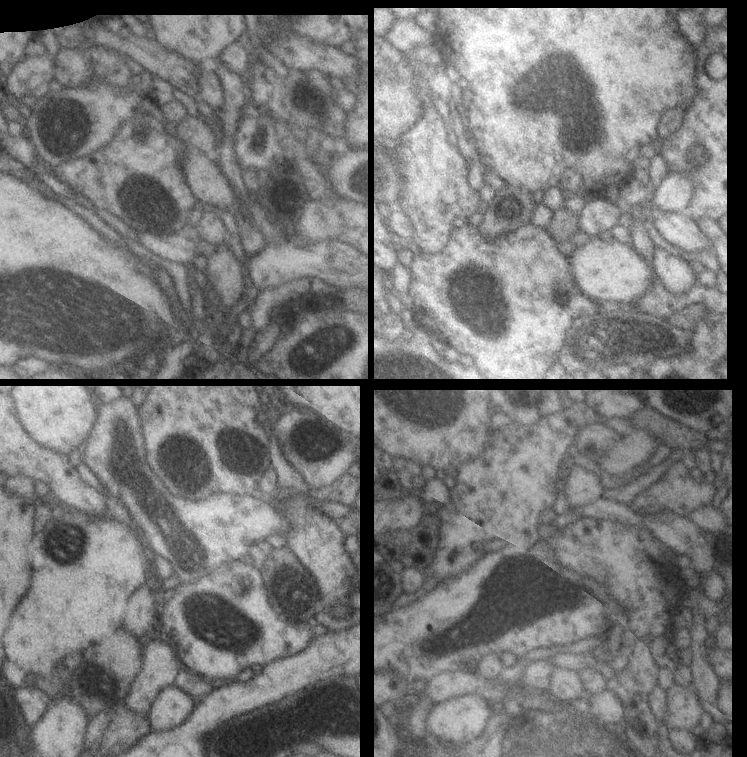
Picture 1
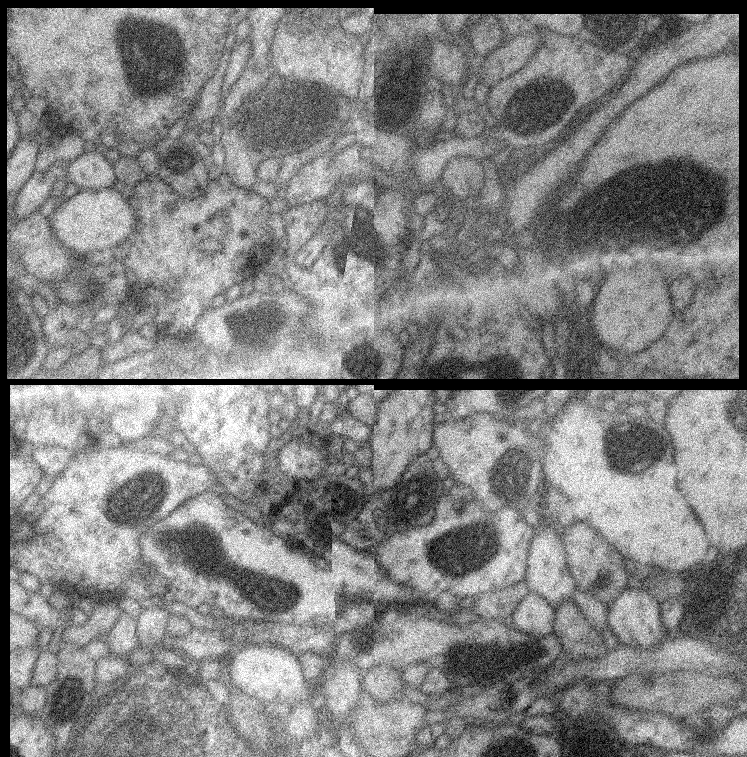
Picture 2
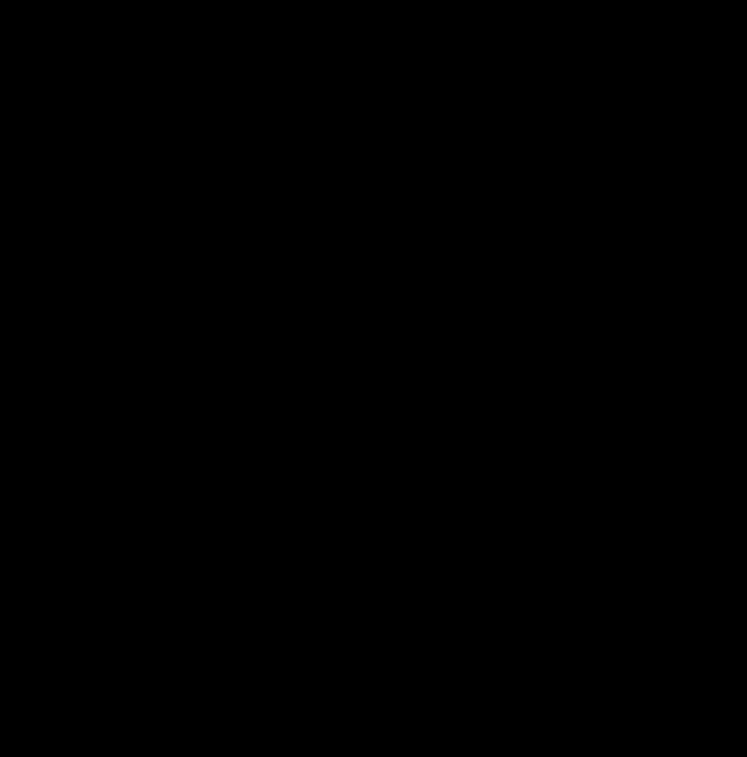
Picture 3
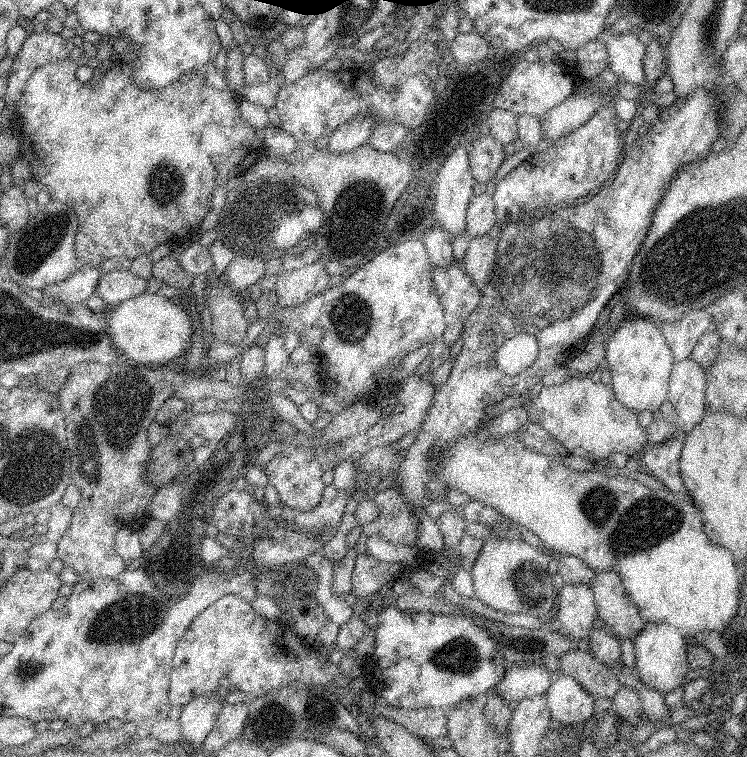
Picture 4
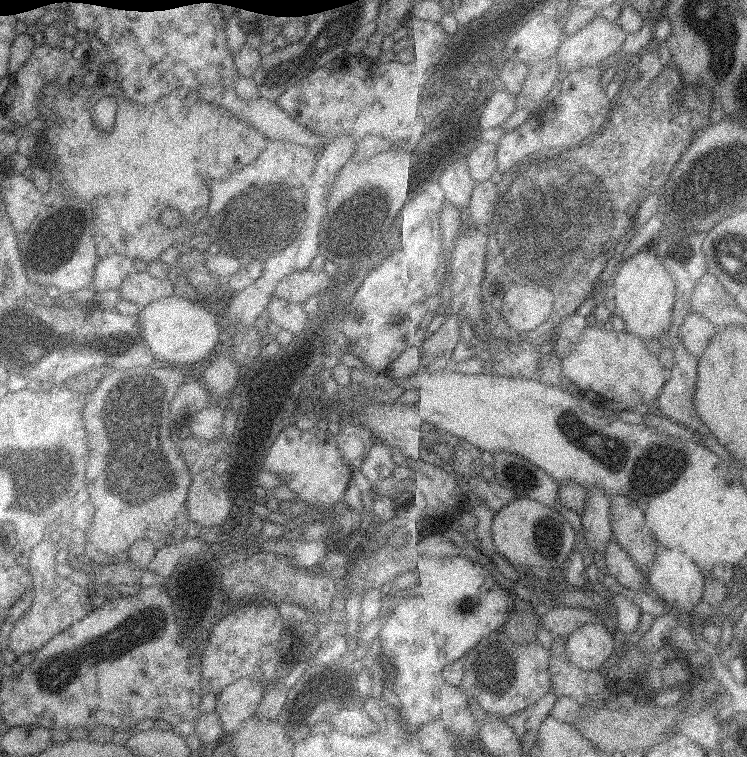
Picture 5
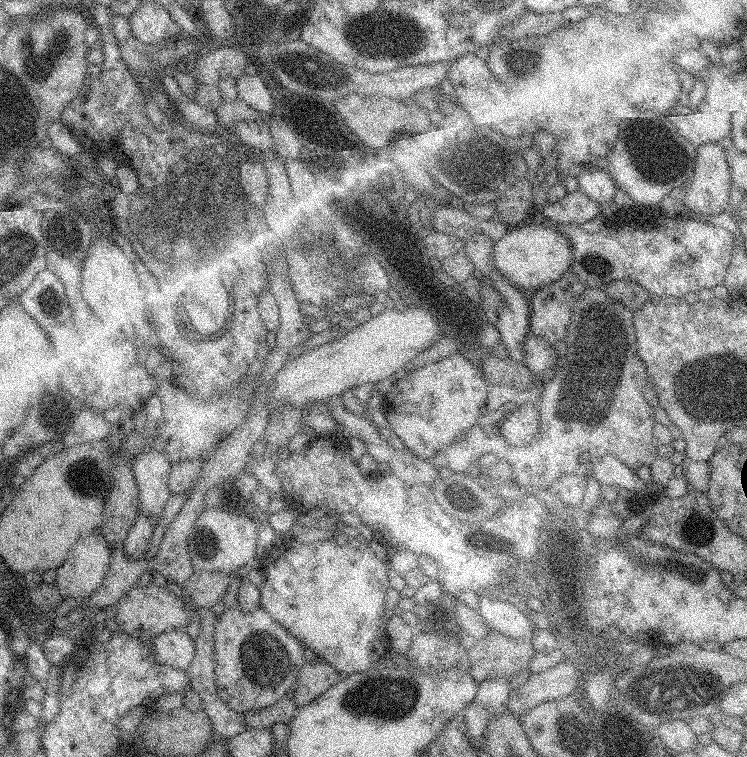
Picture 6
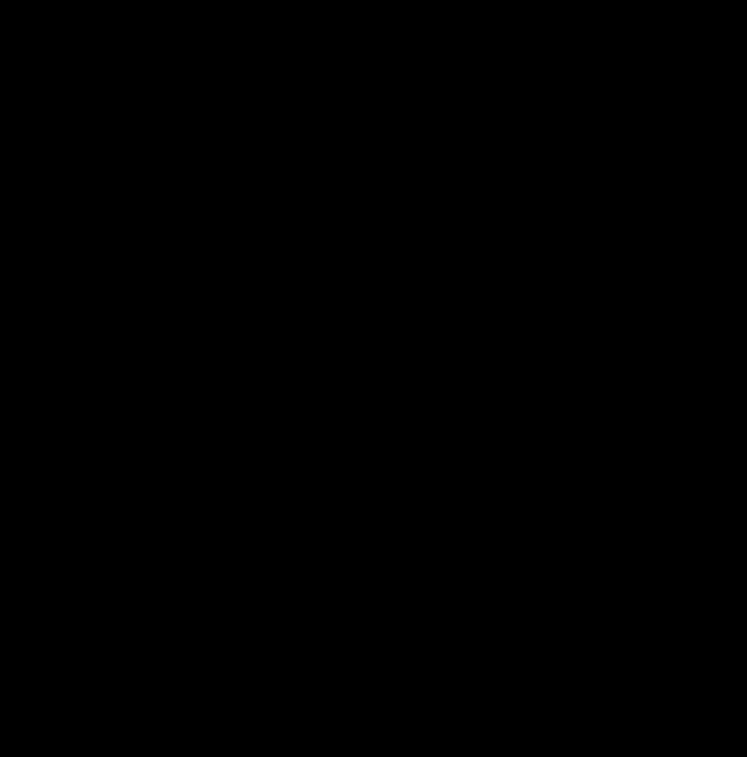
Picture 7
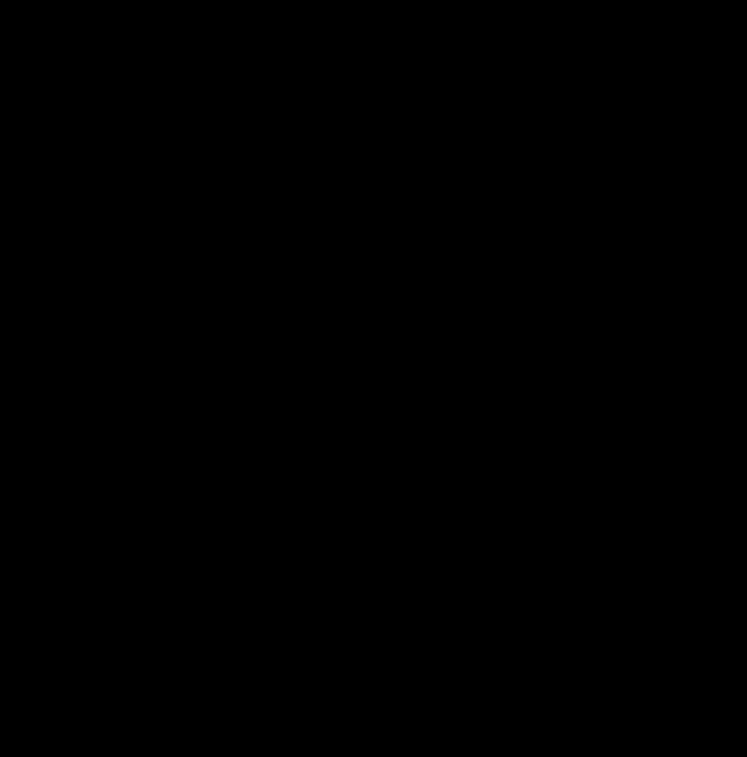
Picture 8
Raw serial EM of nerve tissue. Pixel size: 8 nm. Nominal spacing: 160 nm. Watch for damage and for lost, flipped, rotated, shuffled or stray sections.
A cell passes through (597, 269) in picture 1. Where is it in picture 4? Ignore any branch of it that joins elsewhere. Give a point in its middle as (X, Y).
(148, 329)

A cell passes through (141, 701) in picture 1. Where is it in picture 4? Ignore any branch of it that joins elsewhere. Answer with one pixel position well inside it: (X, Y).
(577, 609)

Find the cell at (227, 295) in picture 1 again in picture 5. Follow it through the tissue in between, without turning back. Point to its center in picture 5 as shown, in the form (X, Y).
(482, 202)

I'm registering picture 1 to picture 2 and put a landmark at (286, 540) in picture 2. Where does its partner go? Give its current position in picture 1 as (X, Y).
(423, 591)

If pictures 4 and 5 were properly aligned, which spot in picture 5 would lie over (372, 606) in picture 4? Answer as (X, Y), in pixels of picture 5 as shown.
(395, 599)

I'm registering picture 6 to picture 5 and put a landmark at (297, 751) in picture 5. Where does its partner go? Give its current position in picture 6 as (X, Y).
(466, 684)

